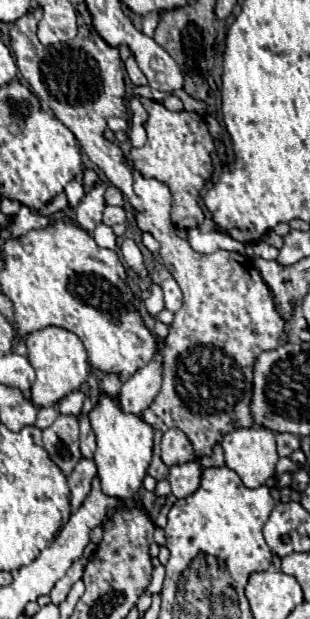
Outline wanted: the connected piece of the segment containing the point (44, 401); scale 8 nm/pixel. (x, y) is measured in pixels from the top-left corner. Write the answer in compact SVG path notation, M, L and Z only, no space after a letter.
M46 326L42 330L36 330L24 338L24 344L28 348L28 360L36 370L36 382L30 390L30 400L36 406L52 406L60 398L64 398L68 392L80 388L80 384L86 380L90 372L88 354L82 344L82 340L60 326Z

